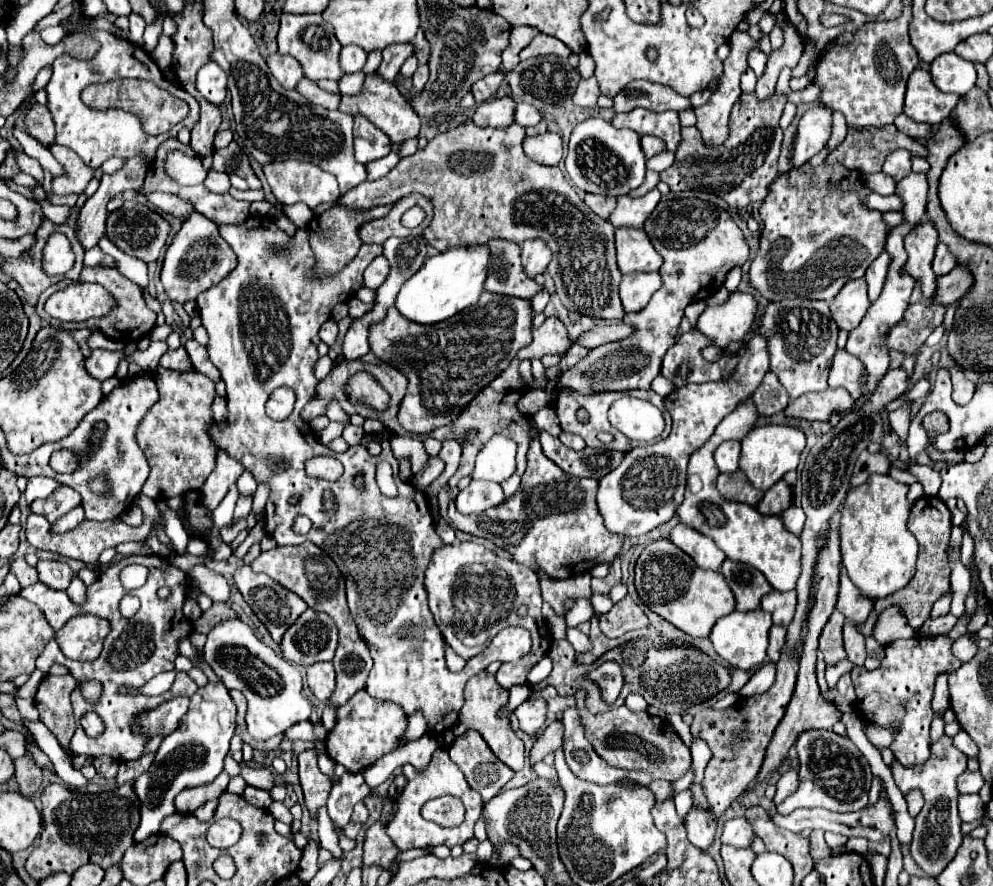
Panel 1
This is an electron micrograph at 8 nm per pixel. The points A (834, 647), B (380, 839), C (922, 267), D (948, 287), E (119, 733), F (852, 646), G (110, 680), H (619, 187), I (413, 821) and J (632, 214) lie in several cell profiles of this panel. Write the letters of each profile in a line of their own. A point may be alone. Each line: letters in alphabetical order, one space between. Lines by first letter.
A
B
C
D
E G
F
H
I
J

